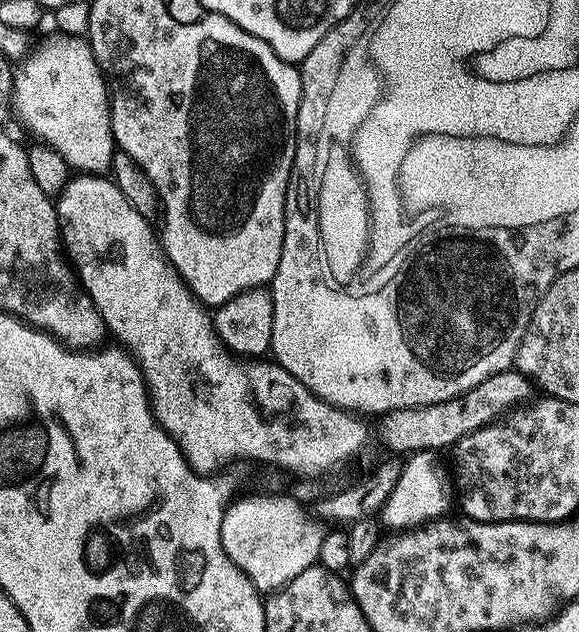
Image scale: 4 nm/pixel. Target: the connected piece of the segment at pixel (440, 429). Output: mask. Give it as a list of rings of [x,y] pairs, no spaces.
[[[501,370],[488,376],[488,380],[480,380],[476,388],[468,388],[468,392],[452,400],[444,400],[440,404],[389,410],[377,419],[378,438],[390,449],[387,451],[398,456],[409,456],[423,450],[442,452],[445,446],[446,449],[453,448],[461,438],[468,436],[468,432],[486,426],[512,407],[529,399],[530,390],[532,391],[530,379],[525,378],[519,370]]]

